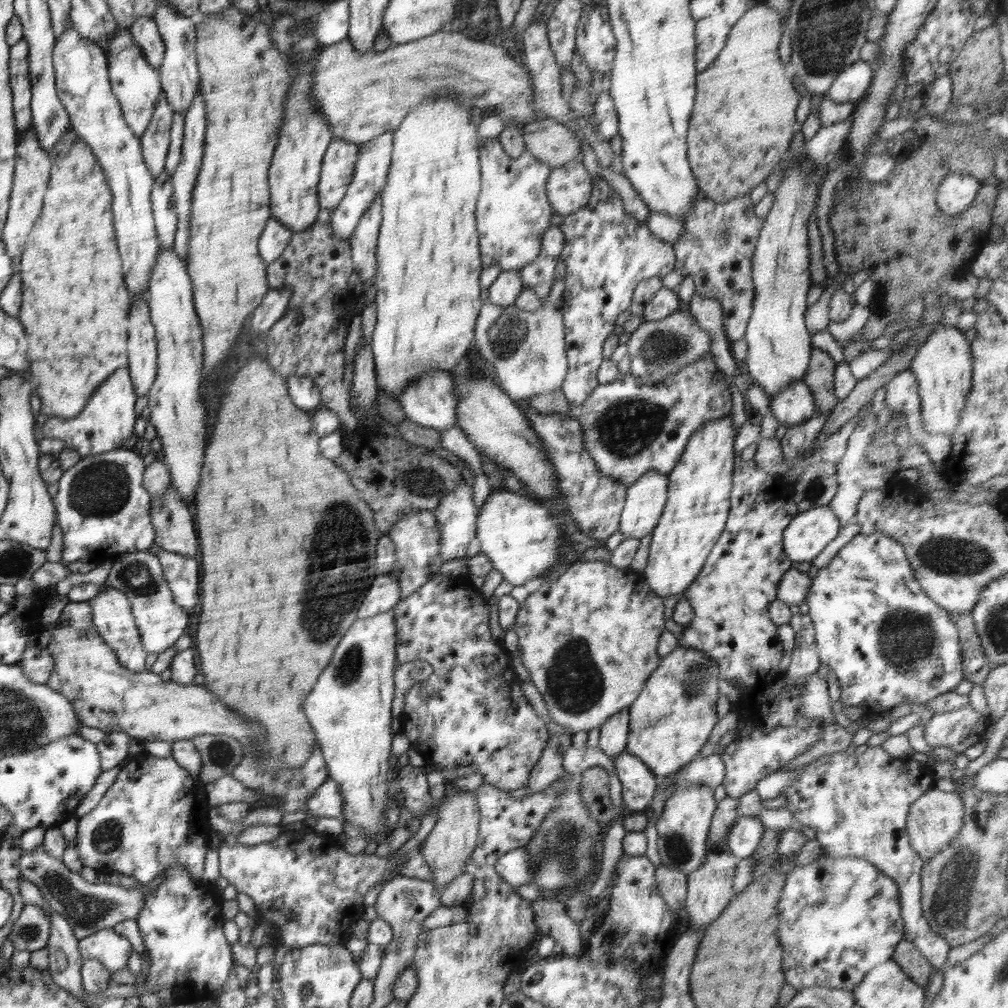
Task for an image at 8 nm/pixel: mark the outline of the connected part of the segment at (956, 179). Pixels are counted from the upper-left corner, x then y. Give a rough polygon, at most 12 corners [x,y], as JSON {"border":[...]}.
{"border":[[970,174],[944,176],[936,204],[945,214],[970,208],[983,182]]}

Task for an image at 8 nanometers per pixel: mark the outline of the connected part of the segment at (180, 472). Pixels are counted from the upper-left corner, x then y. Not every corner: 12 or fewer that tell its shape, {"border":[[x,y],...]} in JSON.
{"border":[[159,247],[148,422],[192,500],[206,454],[201,324],[187,265]]}

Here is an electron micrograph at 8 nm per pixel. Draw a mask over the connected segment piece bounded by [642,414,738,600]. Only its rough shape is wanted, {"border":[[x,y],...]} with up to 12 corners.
{"border":[[732,414],[690,437],[642,572],[682,599],[725,530]]}

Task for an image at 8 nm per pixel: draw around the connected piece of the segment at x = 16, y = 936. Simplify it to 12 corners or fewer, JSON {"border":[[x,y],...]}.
{"border":[[24,905],[7,940],[31,954],[48,946],[53,922]]}

